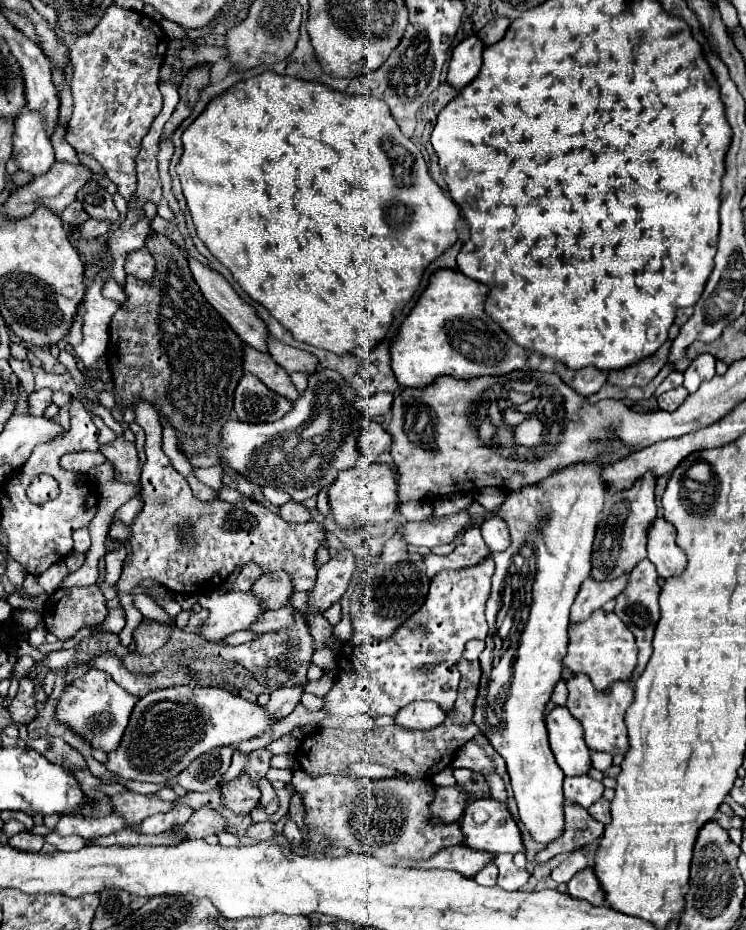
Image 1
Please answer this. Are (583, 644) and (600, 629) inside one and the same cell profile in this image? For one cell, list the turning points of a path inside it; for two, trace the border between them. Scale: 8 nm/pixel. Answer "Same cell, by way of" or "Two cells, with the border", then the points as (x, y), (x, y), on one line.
Same cell, by way of (593, 637)

